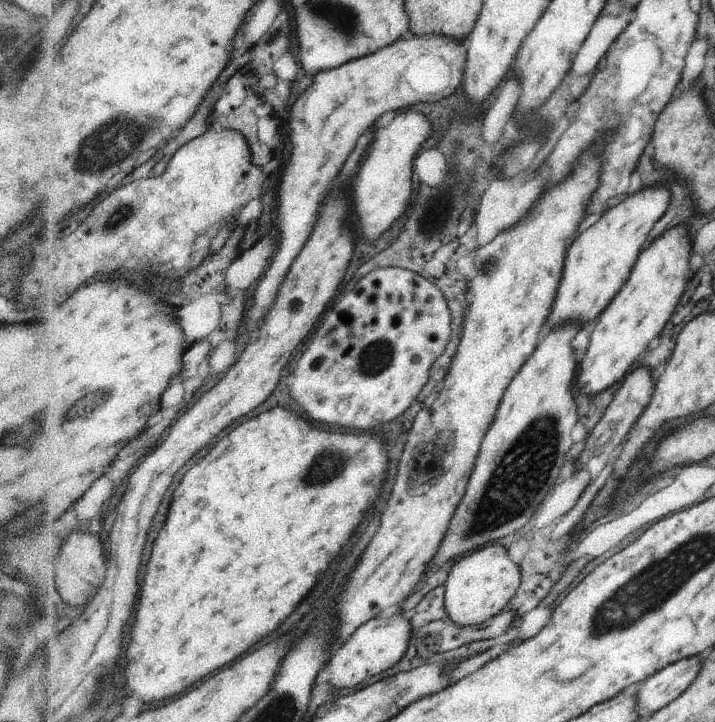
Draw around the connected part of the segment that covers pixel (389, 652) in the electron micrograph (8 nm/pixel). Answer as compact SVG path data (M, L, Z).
M397 612L388 619L374 618L360 626L348 641L332 652L328 662L330 672L329 684L338 690L353 689L366 682L372 676L378 676L398 663L407 653L410 641L411 628L409 624L410 614Z

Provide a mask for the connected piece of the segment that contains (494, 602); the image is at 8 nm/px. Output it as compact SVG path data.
M494 543L484 546L475 552L464 555L454 566L446 578L444 587L444 609L460 627L482 624L497 613L501 613L516 594L520 584L519 565L513 564L509 558L508 548Z

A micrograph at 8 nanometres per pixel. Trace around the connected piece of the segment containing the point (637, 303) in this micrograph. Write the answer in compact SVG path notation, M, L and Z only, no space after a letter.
M684 226L664 232L642 252L638 266L634 266L634 278L622 286L622 294L610 302L610 310L602 314L590 334L590 344L582 356L581 370L577 374L579 393L588 397L600 395L620 382L634 362L644 356L650 340L656 340L666 320L674 314L676 304L688 284L684 280L684 274L688 272L688 258L690 242Z

